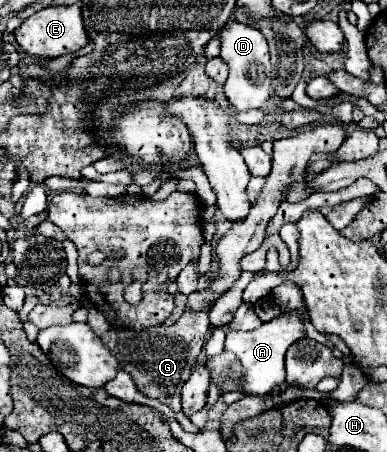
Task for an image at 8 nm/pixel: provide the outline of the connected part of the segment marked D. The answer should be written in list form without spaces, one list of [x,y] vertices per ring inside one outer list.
[[[230,19],[220,29],[220,57],[228,65],[228,79],[224,83],[224,95],[228,103],[238,111],[260,109],[266,105],[272,87],[270,87],[270,55],[268,43],[258,27],[240,23],[238,19]]]

